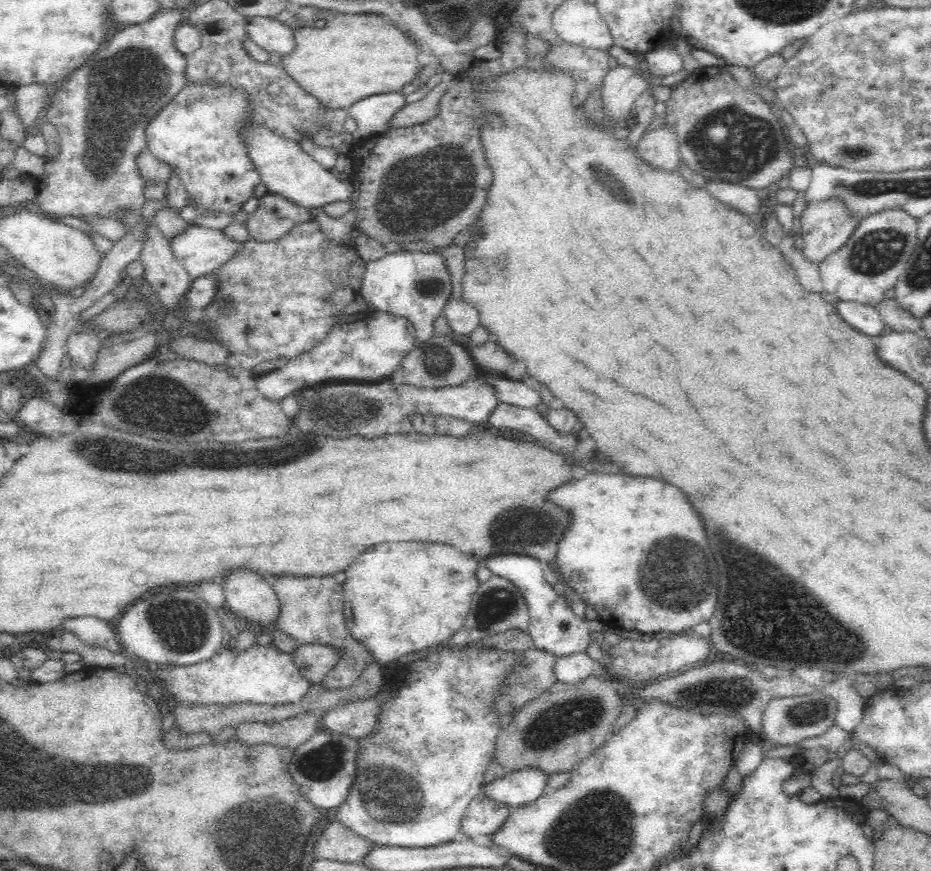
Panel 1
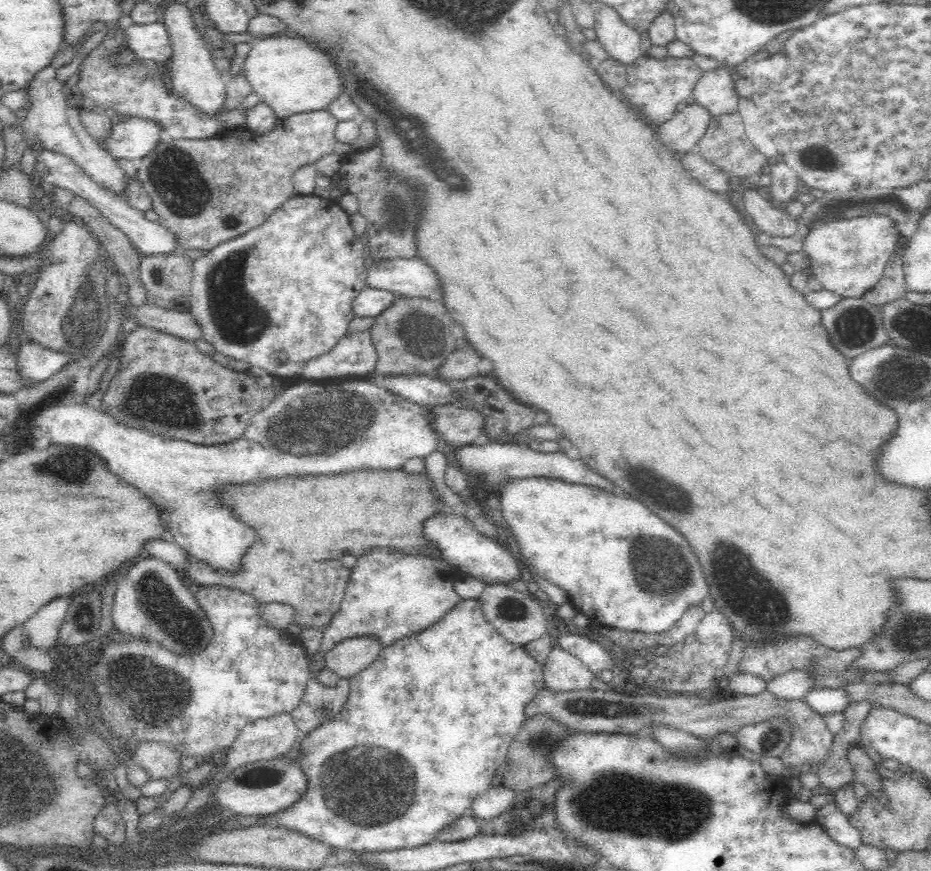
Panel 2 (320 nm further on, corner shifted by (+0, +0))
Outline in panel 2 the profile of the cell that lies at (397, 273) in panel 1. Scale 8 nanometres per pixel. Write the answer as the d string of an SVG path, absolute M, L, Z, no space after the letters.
M366 285L354 299L354 312L357 316L377 317L400 300L396 293Z

